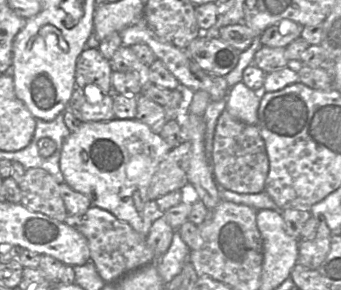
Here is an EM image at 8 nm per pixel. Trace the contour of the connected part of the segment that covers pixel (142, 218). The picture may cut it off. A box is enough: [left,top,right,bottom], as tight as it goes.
[59,119,171,236]

